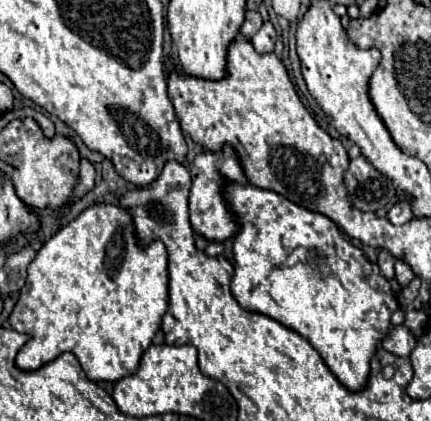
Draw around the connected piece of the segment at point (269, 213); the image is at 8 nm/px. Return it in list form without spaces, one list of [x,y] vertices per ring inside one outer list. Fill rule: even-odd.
[[[228,181],[224,201],[238,223],[232,249],[232,293],[240,307],[266,315],[308,339],[346,389],[362,389],[370,373],[370,359],[392,327],[390,315],[398,309],[378,265],[366,261],[364,253],[328,217],[310,213],[274,191]],[[296,247],[308,251],[308,265],[274,269]]]

